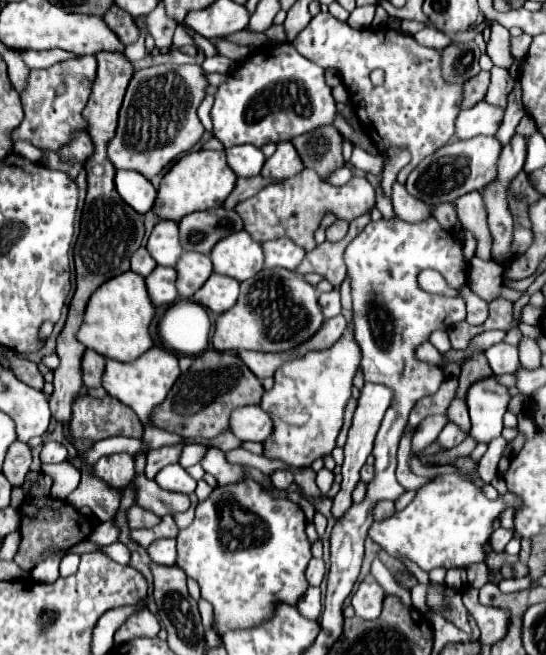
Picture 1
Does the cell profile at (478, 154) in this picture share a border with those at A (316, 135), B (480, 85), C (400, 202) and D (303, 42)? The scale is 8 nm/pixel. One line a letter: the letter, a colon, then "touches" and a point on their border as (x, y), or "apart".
A: apart
B: apart
C: touches (417, 197)
D: touches (423, 159)

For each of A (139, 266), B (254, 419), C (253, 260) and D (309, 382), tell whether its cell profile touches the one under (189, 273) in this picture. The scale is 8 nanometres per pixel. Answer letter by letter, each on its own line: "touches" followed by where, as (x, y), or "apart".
A: apart
B: apart
C: touches (212, 264)
D: apart

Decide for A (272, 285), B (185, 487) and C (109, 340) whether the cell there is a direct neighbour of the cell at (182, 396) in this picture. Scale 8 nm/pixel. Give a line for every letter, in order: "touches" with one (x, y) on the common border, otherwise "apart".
A: touches (225, 351)
B: apart
C: apart

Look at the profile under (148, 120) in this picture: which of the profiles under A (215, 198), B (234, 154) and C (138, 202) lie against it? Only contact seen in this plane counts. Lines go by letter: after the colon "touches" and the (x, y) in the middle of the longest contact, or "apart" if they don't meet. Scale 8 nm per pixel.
A: touches (181, 155)
B: apart
C: touches (134, 171)

